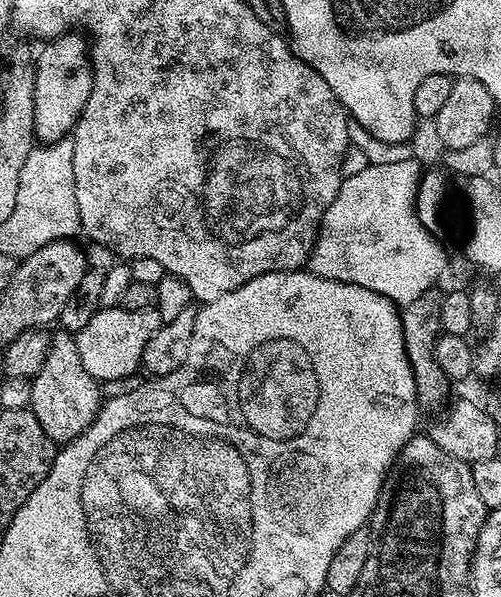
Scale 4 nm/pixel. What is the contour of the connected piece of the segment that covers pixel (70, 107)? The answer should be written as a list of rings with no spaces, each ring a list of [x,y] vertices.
[[[79,31],[64,32],[43,45],[40,57],[35,57],[34,130],[37,141],[52,144],[65,139],[75,129],[80,111],[90,98],[94,86],[90,44]]]

